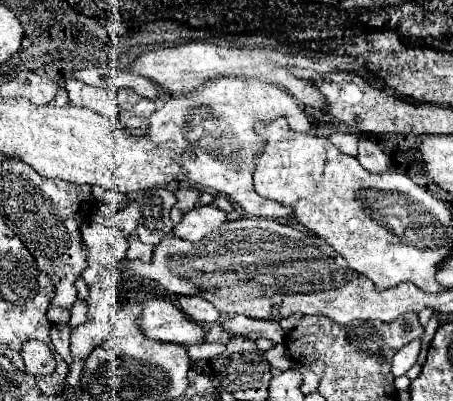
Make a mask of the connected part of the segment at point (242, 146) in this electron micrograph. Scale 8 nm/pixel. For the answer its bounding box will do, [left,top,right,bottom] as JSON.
[148,78,351,220]

